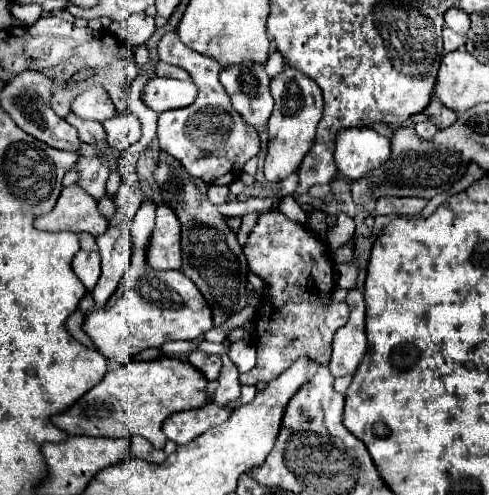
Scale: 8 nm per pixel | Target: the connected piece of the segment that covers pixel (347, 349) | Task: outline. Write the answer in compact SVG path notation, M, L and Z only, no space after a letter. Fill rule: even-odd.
M351 290L345 298L351 308L351 316L343 328L339 328L333 336L333 358L331 358L331 374L345 376L353 374L367 352L365 338L365 300L361 290Z

